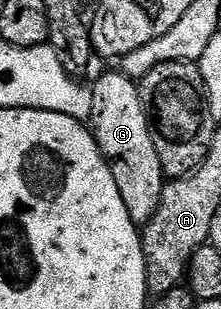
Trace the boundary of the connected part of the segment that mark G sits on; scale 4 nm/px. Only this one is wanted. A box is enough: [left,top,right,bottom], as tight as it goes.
[90,72,166,224]

